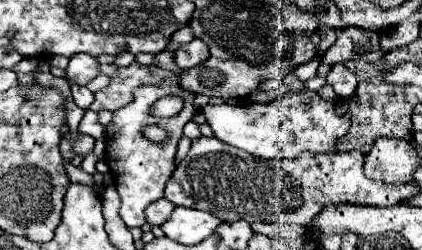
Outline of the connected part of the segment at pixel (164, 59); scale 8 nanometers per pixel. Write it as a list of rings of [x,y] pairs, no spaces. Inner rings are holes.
[[[167,49],[155,56],[154,65],[159,66],[162,69],[172,71],[175,74],[183,72],[183,69],[179,68],[175,61],[171,58]]]

